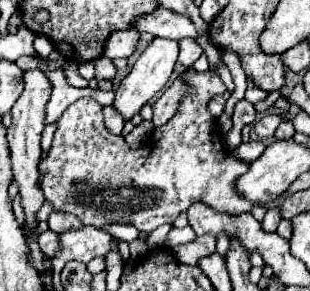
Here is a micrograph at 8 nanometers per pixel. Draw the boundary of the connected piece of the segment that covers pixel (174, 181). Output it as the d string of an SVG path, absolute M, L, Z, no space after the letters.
M189 67L181 79L187 85L187 93L175 117L155 129L149 143L139 149L131 149L123 137L107 131L103 107L95 99L83 97L69 105L59 117L53 147L39 165L45 199L57 211L77 215L83 225L127 223L141 231L153 231L163 223L173 223L181 211L187 211L197 201L219 213L247 213L253 203L237 193L235 181L249 169L249 163L225 151L217 119L207 109L207 101L227 89L211 69L197 73Z

